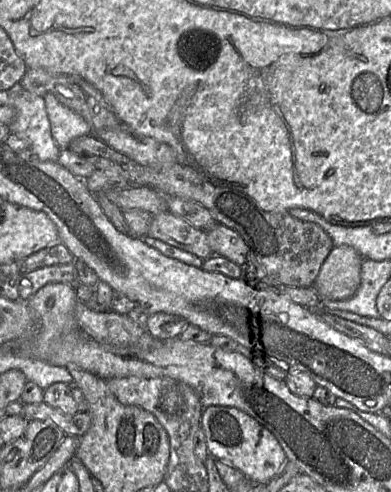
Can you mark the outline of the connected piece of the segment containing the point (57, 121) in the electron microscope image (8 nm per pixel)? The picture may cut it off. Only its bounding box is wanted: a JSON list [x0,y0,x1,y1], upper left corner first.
[43,95,93,150]

